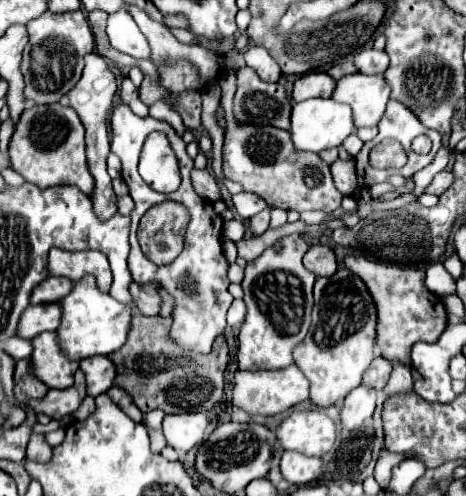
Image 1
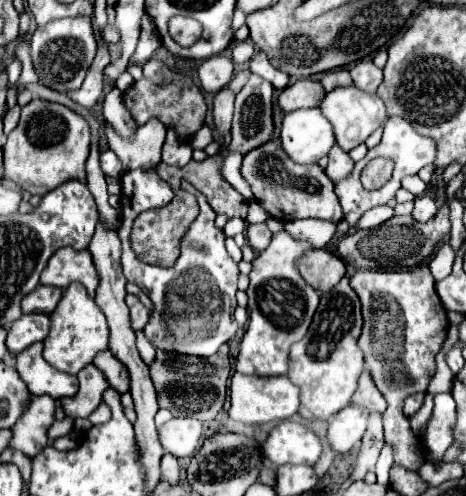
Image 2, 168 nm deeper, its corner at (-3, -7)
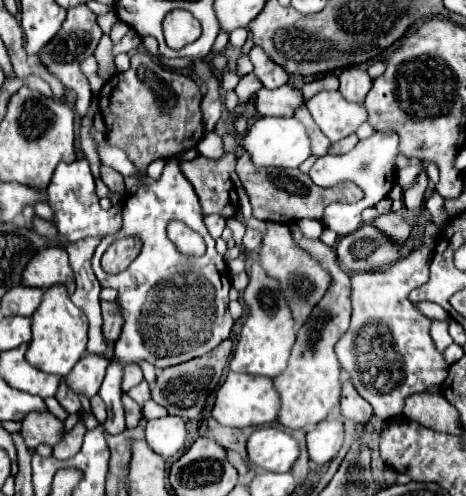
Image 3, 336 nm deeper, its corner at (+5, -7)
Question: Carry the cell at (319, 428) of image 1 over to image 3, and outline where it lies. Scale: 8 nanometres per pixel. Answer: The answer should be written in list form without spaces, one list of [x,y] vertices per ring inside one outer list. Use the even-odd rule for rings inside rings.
[[[258,428],[248,438],[248,458],[252,466],[268,472],[288,472],[300,456],[298,442],[282,428]]]

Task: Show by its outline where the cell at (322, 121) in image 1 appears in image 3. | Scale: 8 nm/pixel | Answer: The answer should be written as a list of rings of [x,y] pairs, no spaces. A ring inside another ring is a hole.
[[[260,118],[240,144],[258,168],[298,168],[312,154],[308,132],[296,118]]]

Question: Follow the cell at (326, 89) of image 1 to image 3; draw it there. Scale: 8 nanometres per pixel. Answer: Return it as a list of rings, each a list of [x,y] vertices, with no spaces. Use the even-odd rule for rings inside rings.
[[[288,84],[276,90],[262,88],[256,96],[256,110],[260,116],[294,116],[302,104],[302,92]]]

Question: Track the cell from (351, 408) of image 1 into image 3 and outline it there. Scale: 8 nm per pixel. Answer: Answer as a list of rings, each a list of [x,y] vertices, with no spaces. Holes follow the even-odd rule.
[[[334,416],[322,420],[306,434],[310,460],[316,464],[330,462],[342,448],[342,442],[344,442],[344,422],[340,422]]]

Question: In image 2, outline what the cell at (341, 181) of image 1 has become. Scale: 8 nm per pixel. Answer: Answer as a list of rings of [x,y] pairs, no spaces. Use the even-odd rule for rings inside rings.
[[[334,144],[328,152],[328,158],[330,158],[330,164],[326,168],[326,174],[330,176],[330,180],[340,180],[344,178],[352,166],[354,166],[354,160],[348,156],[348,152],[344,152],[342,148],[338,148],[338,144]]]

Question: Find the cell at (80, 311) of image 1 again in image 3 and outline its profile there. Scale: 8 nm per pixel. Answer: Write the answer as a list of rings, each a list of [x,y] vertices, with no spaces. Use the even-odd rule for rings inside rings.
[[[56,284],[44,292],[42,304],[32,314],[32,340],[26,352],[26,360],[48,374],[66,376],[74,364],[84,356],[88,342],[88,318],[80,308],[76,308],[68,296],[66,286]]]

